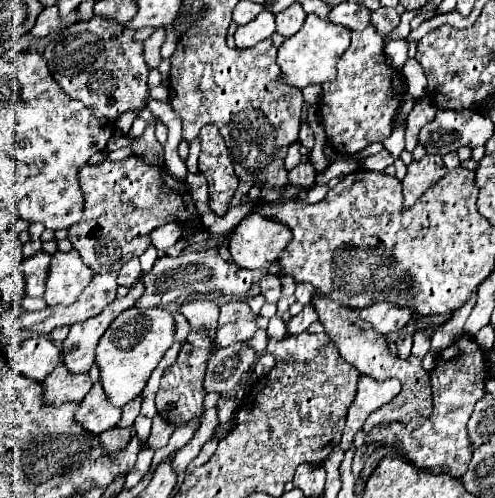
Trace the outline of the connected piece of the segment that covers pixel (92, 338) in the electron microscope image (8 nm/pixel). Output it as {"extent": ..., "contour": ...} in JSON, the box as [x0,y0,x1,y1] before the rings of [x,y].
{"extent":[63,279,143,373],"contour":[[[139,279],[139,283],[135,283],[129,293],[125,297],[117,297],[111,305],[107,305],[107,309],[103,309],[103,313],[75,323],[67,335],[67,339],[63,341],[63,357],[65,357],[65,365],[75,371],[75,373],[83,373],[89,371],[89,367],[95,363],[95,345],[99,343],[99,337],[107,331],[107,325],[111,325],[111,321],[123,313],[125,309],[133,307],[135,301],[139,301],[143,293],[143,281]]]}

